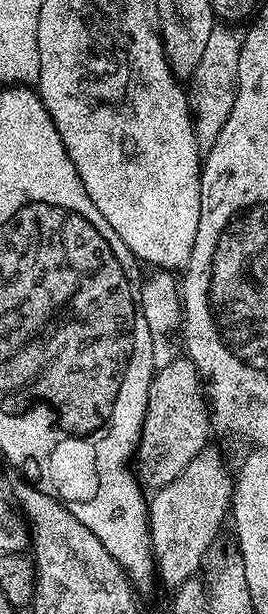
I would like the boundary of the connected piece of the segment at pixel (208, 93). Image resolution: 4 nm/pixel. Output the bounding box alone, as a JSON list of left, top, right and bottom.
[187,27,240,151]

